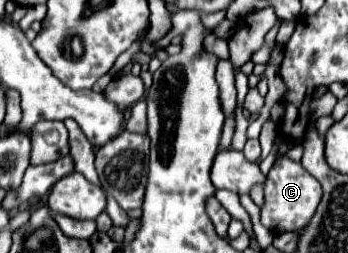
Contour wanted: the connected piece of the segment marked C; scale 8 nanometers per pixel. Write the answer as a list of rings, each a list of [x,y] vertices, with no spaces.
[[[290,157],[276,159],[272,165],[266,187],[264,187],[264,207],[262,207],[262,225],[270,229],[272,233],[284,233],[284,231],[298,231],[304,225],[310,223],[310,219],[316,213],[316,207],[322,199],[322,185],[312,177],[300,163],[294,163]]]

